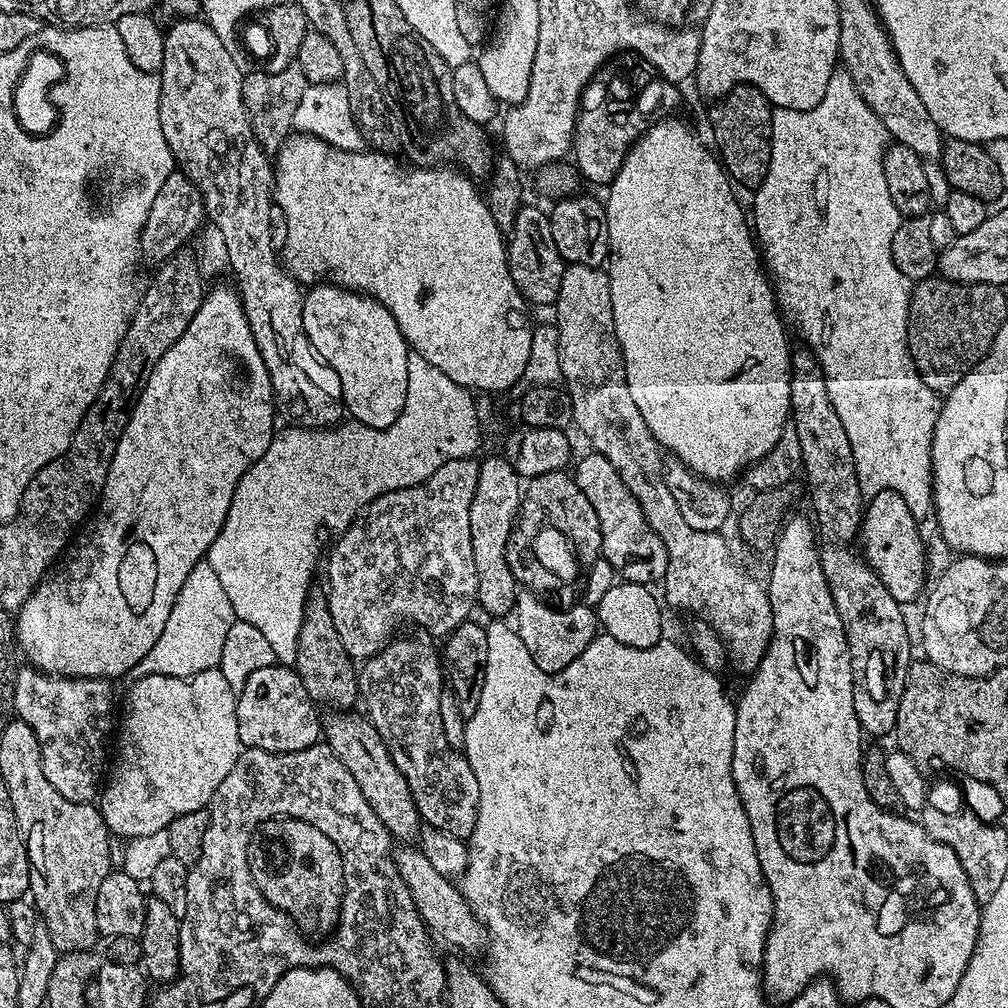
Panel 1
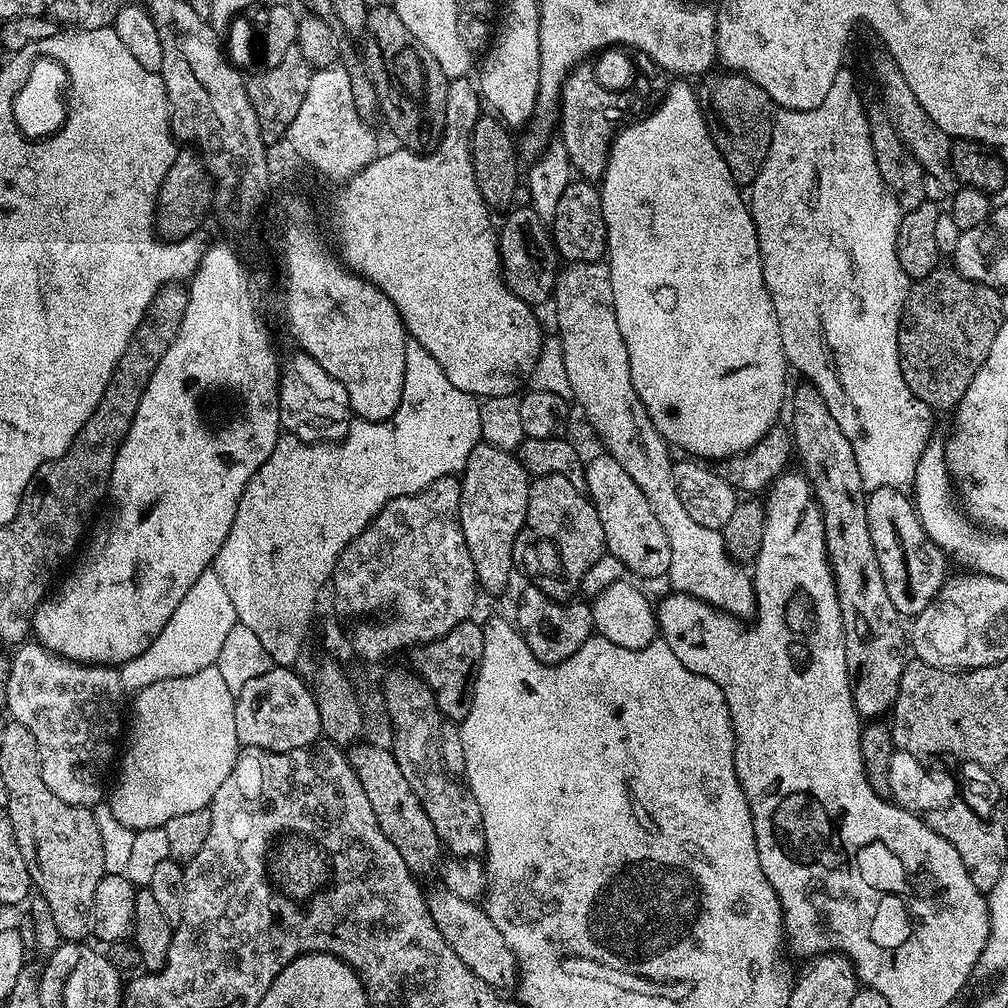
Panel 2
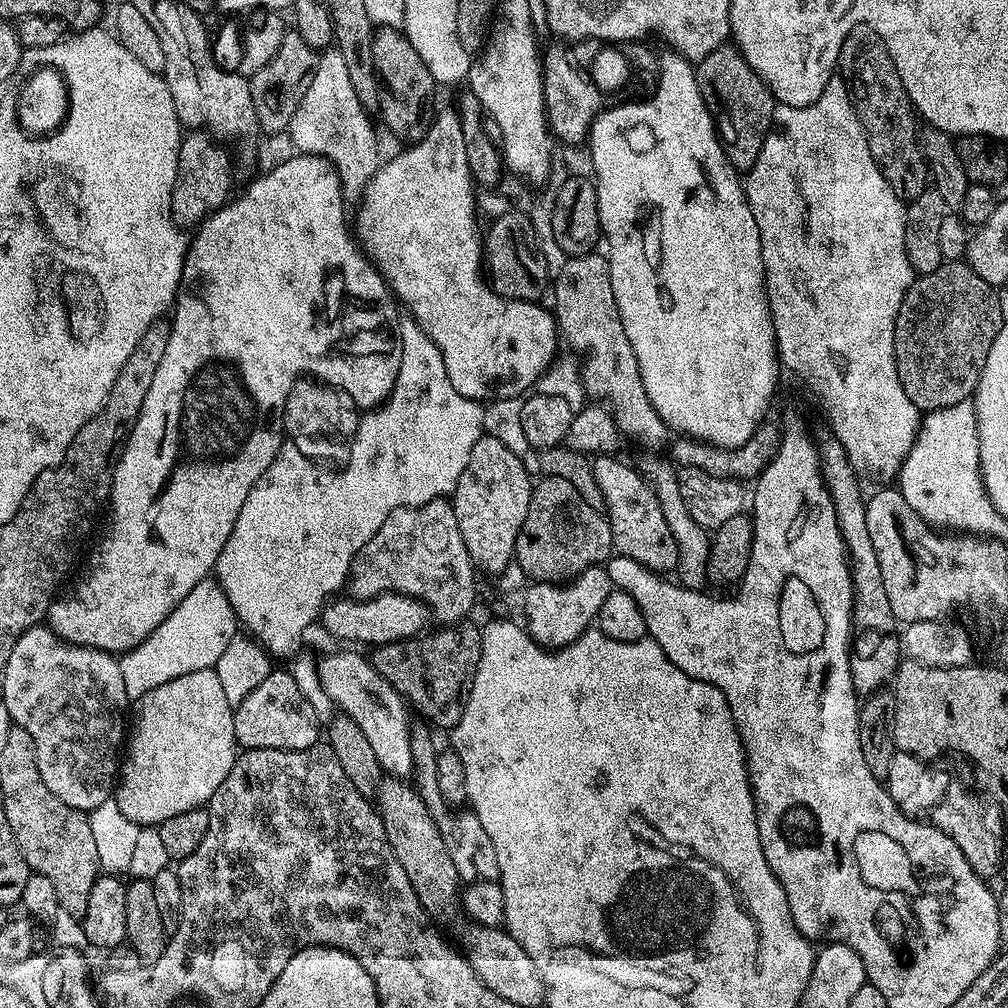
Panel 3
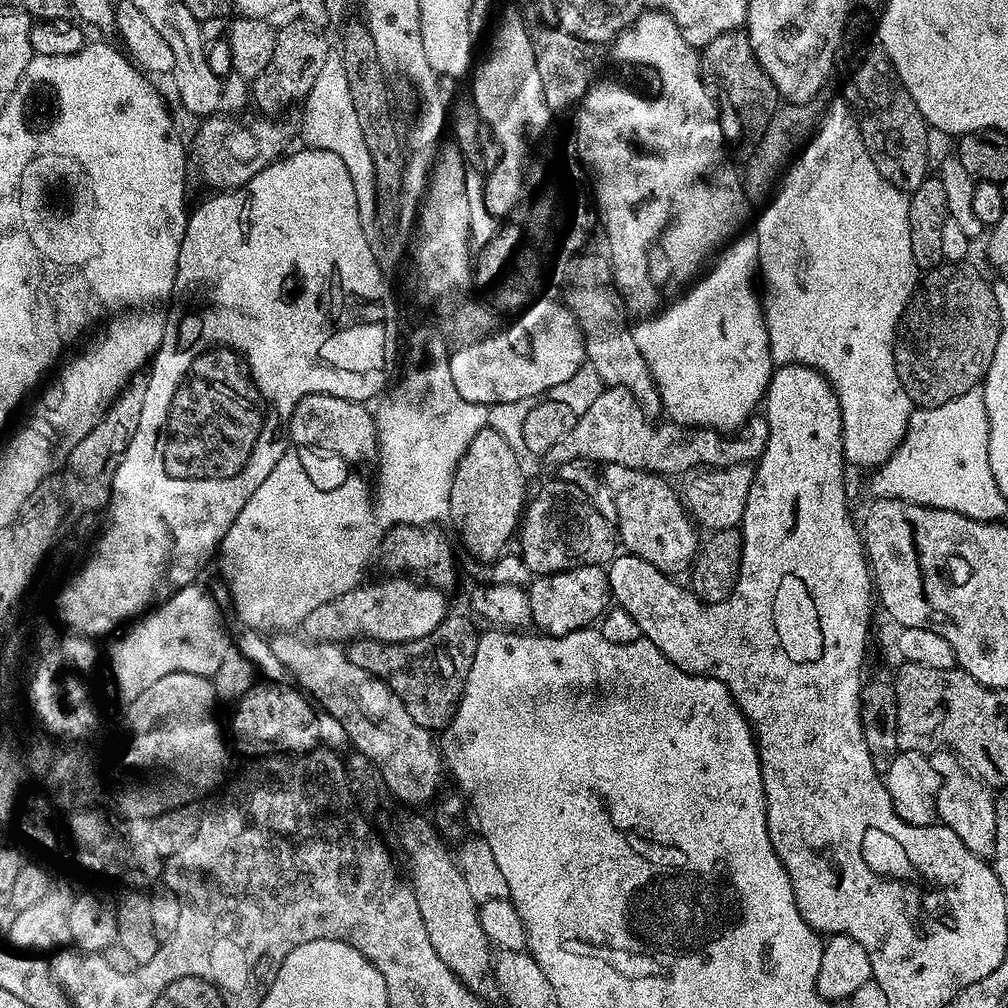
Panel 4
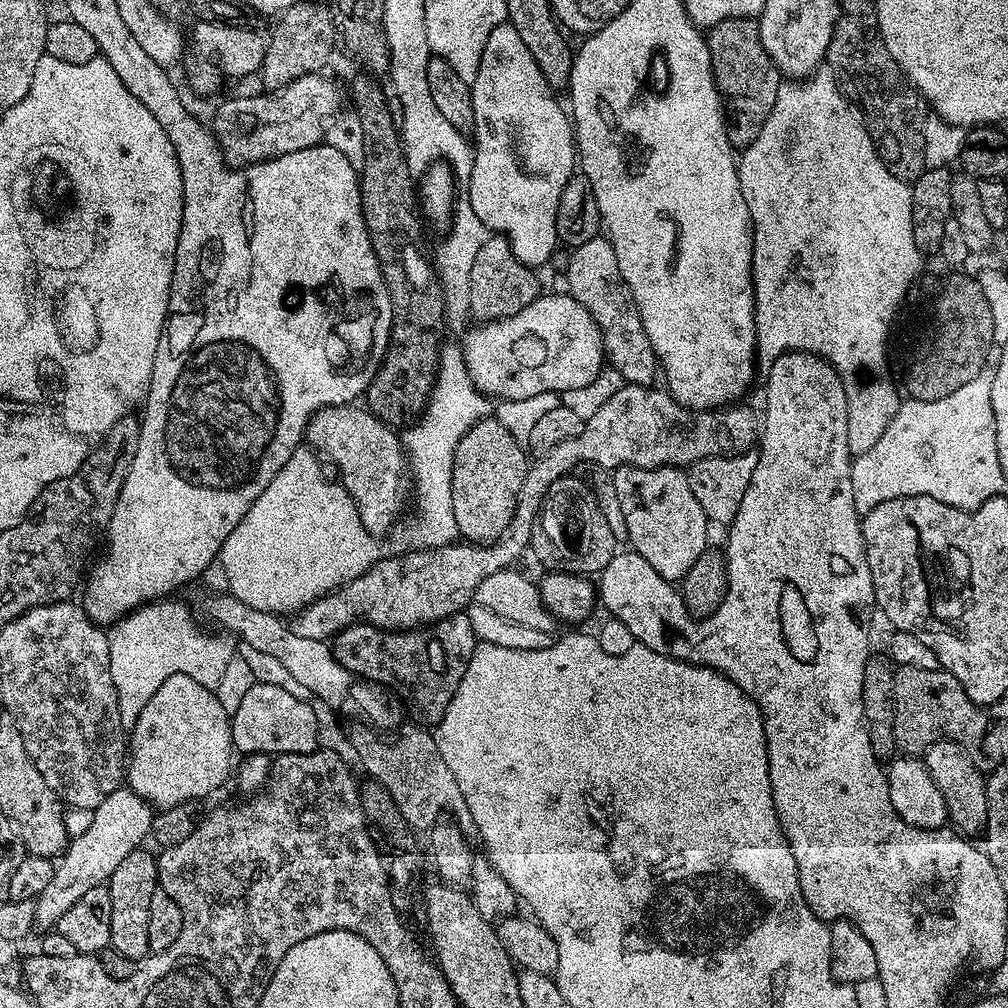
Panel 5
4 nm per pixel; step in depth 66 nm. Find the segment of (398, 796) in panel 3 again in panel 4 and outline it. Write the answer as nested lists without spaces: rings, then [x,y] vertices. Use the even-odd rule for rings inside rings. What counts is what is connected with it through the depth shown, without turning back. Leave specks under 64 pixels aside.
[[[408,816],[399,821],[400,848],[408,859],[408,872],[412,893],[426,925],[430,946],[438,950],[438,958],[454,970],[454,974],[477,996],[487,997],[487,992],[497,991],[494,975],[494,945],[482,930],[480,910],[476,900],[462,878],[462,870],[457,857],[448,853],[449,845],[436,831],[435,823],[424,816]]]

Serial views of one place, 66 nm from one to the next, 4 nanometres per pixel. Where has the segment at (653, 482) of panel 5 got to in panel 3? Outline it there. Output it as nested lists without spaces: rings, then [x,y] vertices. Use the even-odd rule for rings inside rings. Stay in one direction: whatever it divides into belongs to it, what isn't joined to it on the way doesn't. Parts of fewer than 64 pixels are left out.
[[[600,454],[592,460],[594,479],[598,482],[598,490],[602,490],[606,528],[610,533],[612,547],[626,558],[634,558],[651,572],[668,574],[680,563],[676,539],[672,537],[670,526],[666,526],[666,514],[662,514],[662,506],[658,506],[658,498],[652,485],[639,471],[636,472],[628,464],[623,464],[612,454]]]

